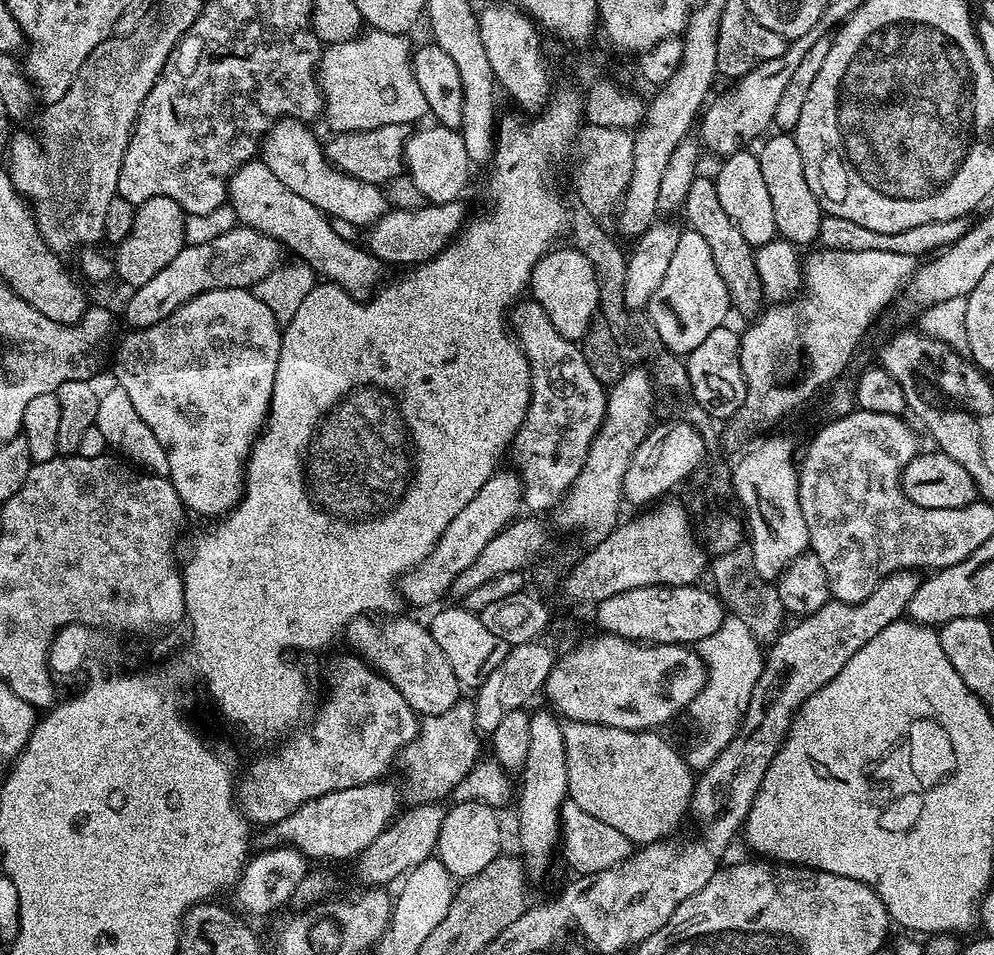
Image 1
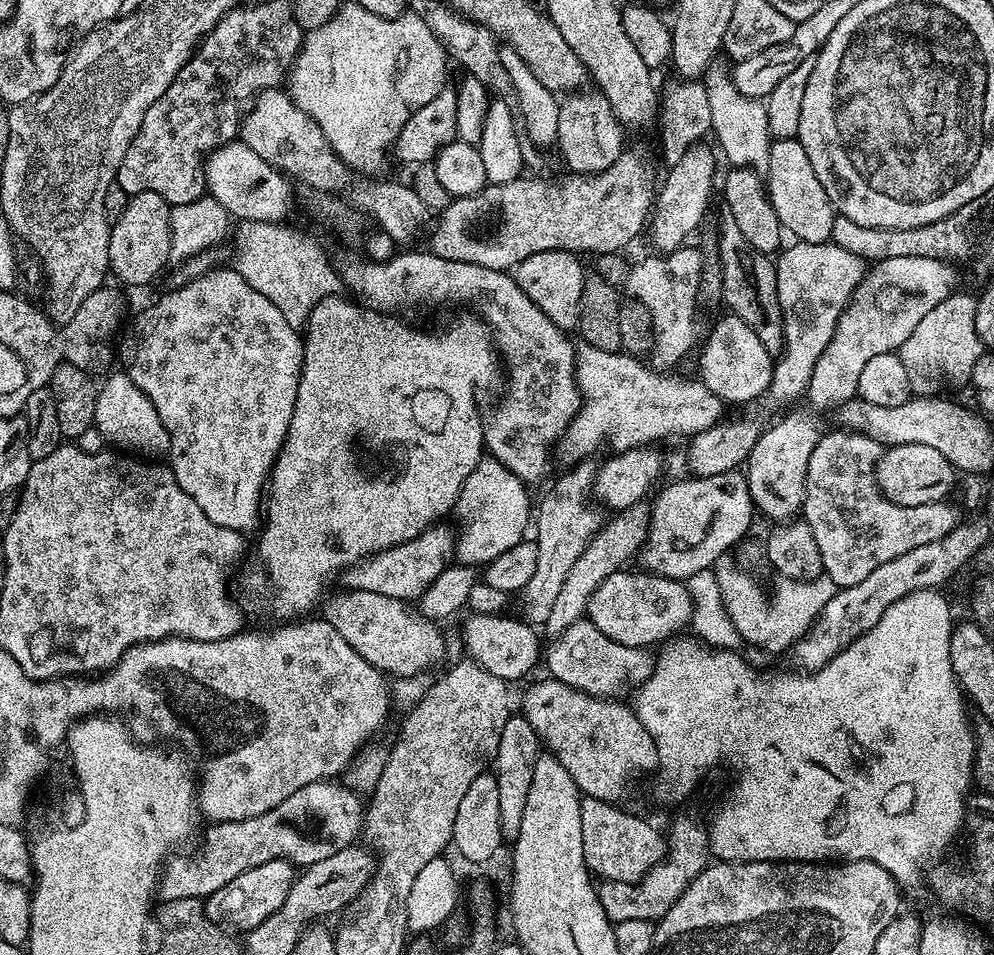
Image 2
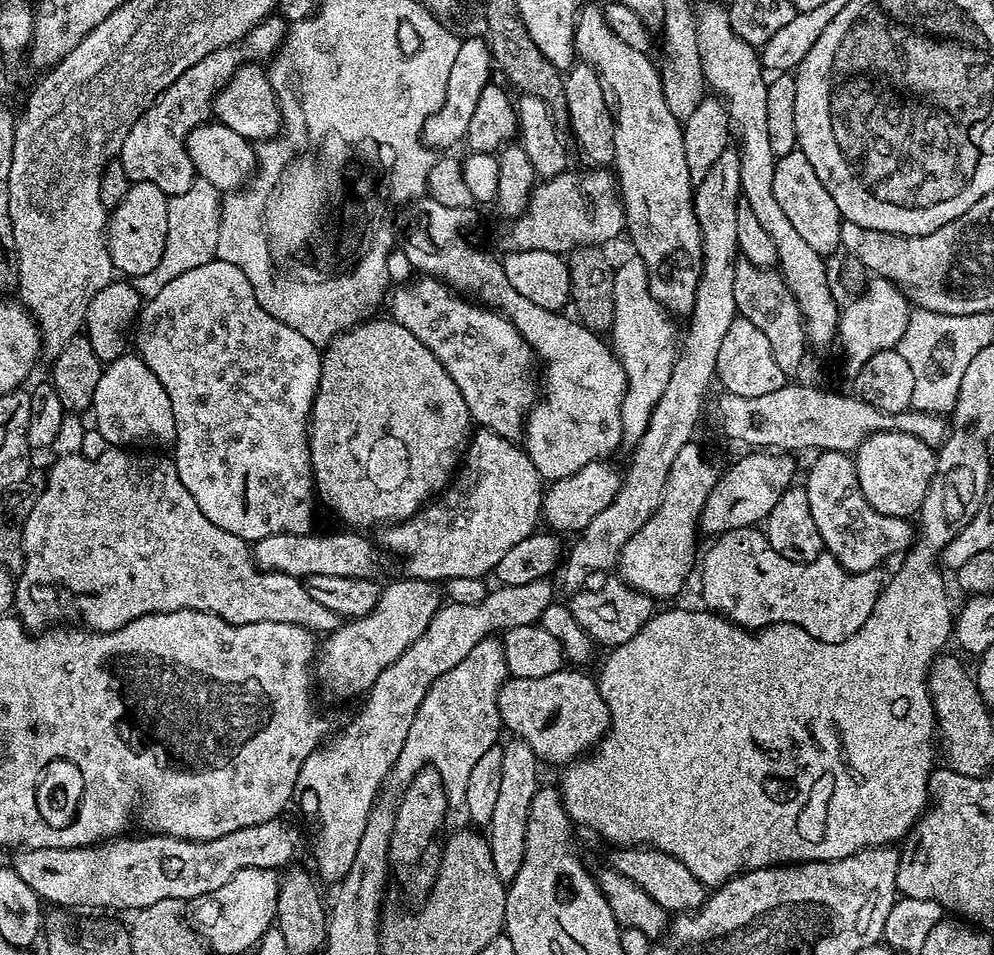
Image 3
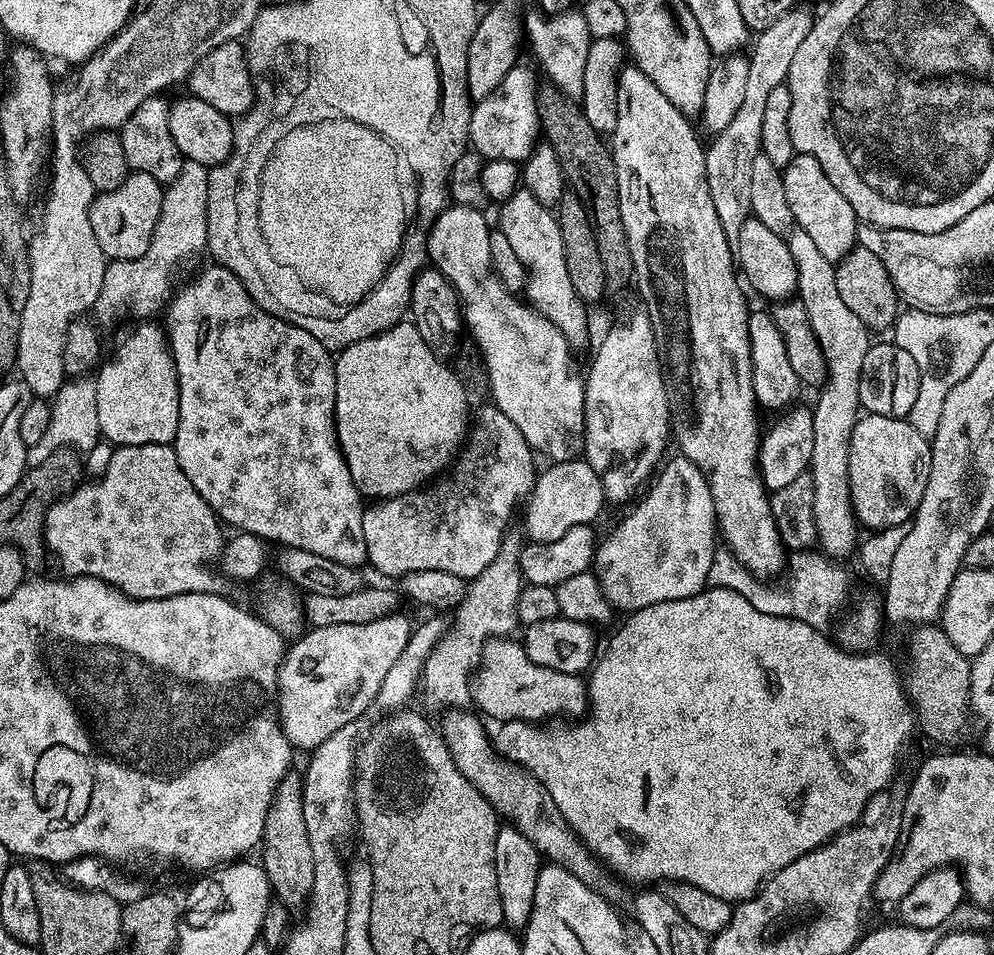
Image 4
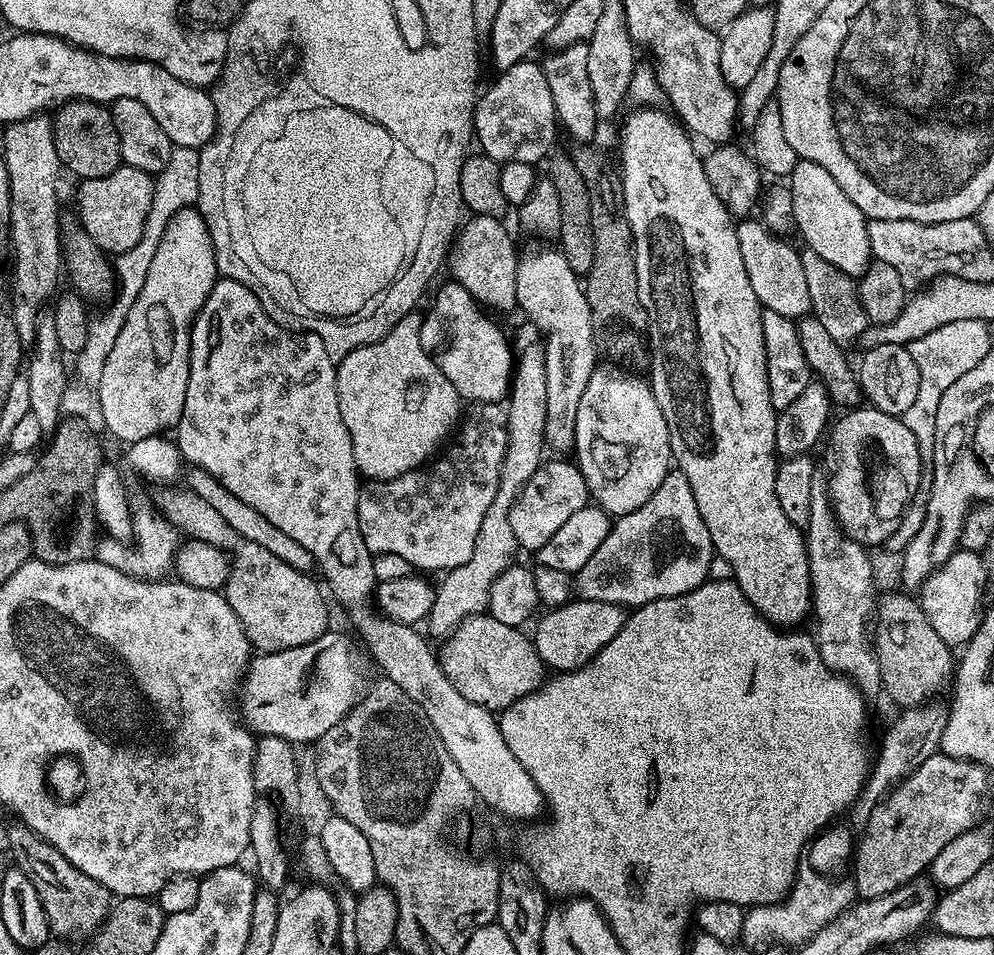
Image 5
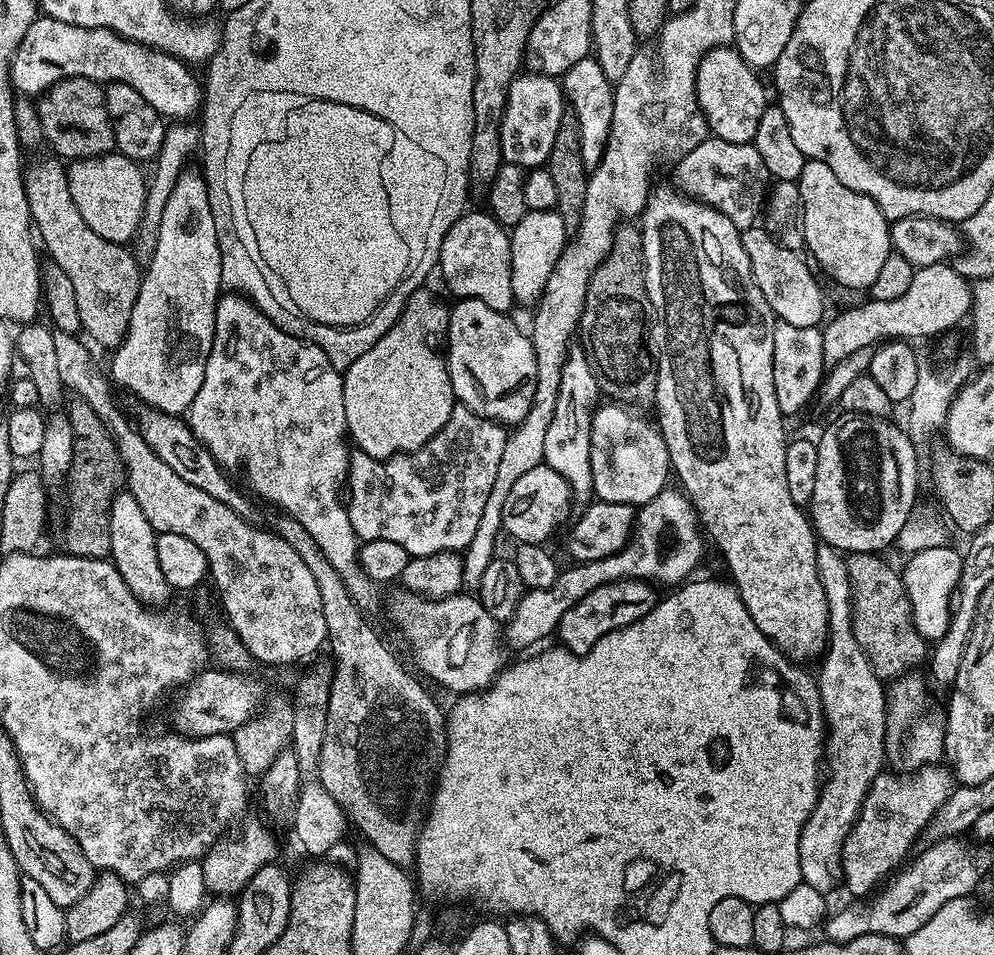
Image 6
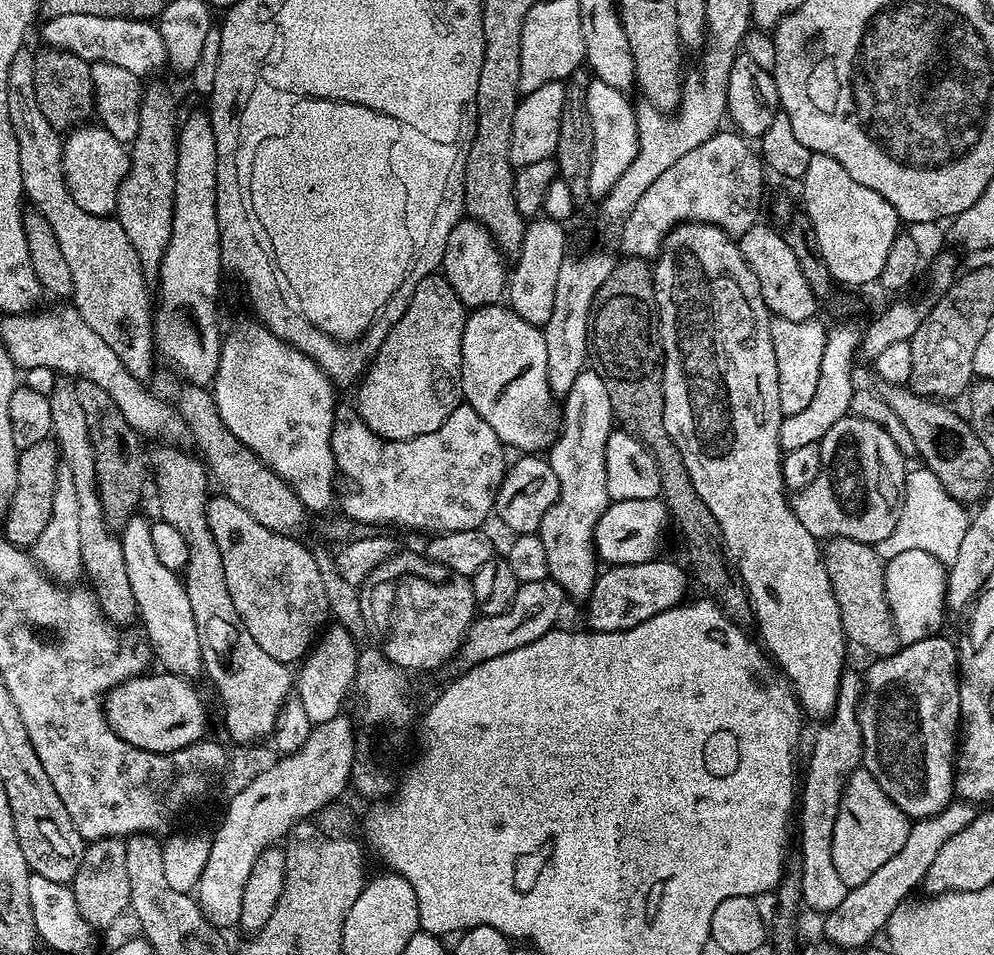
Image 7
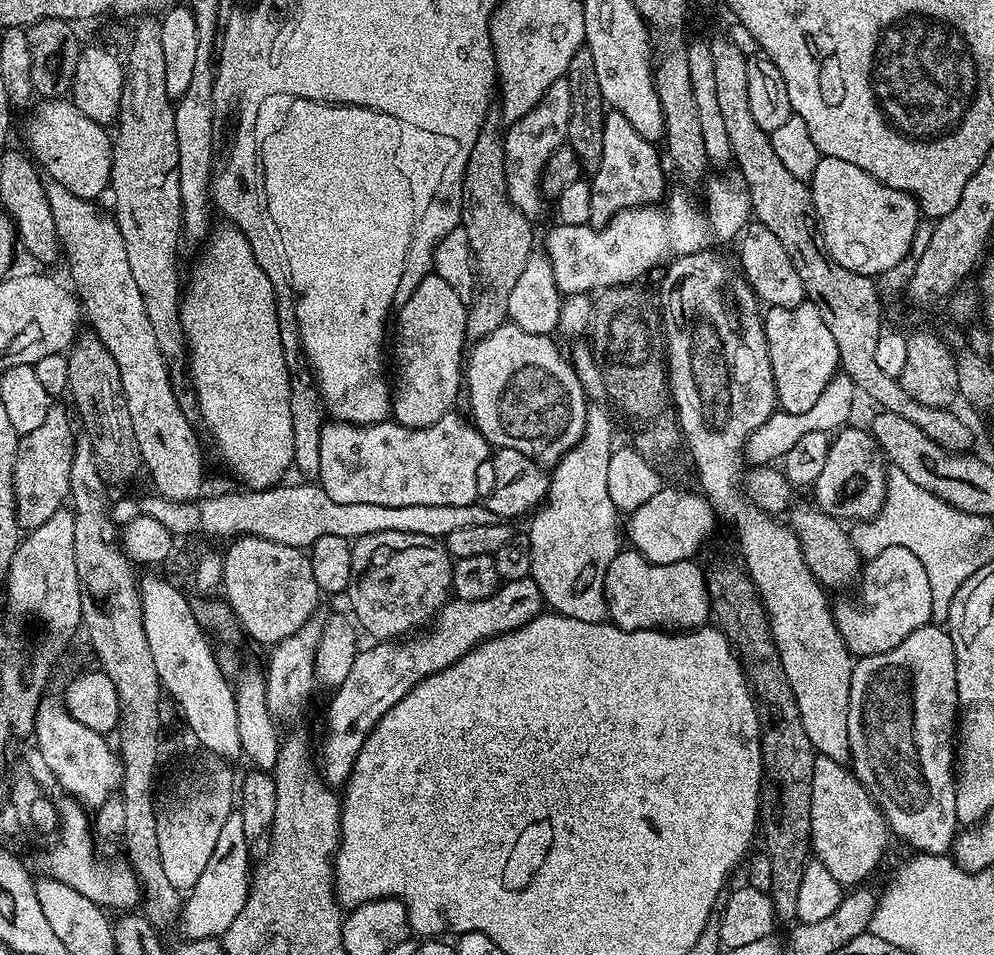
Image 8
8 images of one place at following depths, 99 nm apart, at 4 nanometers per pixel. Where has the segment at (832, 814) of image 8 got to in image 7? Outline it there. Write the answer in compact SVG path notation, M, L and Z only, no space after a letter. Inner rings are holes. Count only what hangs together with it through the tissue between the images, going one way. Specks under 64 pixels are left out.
M861 766L850 773L844 782L844 793L838 806L838 814L834 818L834 834L832 849L834 850L834 867L846 886L862 886L874 870L881 868L898 850L902 850L906 842L906 834L910 827L910 818L890 798L886 798L886 790L874 782L874 774Z

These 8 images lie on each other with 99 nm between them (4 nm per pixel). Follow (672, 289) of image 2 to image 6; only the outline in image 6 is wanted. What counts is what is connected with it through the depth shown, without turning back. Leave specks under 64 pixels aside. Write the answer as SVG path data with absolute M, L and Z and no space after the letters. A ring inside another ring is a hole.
M619 402L604 403L593 411L590 430L590 466L595 499L633 506L650 502L650 498L657 496L670 480L664 435L651 419L648 421L639 416L636 413L639 411Z

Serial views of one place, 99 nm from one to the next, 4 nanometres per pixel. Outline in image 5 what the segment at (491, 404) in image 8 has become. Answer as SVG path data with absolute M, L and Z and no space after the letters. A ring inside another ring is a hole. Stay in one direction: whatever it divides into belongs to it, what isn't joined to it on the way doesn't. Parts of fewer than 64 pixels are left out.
M447 282L436 292L436 301L432 309L423 313L420 322L420 341L432 361L440 366L442 374L450 378L450 386L459 394L461 401L479 402L482 404L495 404L503 401L509 395L514 375L514 348L508 345L504 332L491 320L489 313L462 285L455 282Z

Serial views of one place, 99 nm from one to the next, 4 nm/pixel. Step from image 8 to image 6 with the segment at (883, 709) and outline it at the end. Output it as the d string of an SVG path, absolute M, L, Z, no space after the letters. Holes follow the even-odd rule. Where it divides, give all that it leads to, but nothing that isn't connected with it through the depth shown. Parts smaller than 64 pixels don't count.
M909 674L887 685L888 717L884 734L884 751L893 769L912 774L921 768L936 766L945 755L945 721L936 716L928 717L924 707L928 704L928 688L920 674ZM941 756L941 760L940 760ZM893 764L893 765L892 765ZM901 768L901 769L900 769Z

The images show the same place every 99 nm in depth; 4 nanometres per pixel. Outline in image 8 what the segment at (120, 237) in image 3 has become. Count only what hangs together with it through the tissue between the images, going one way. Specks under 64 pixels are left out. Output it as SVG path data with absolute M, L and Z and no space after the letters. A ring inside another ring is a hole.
M57 98L54 100L41 99L40 105L36 108L36 121L32 124L32 129L28 132L28 144L31 155L39 164L39 167L46 173L48 180L58 182L83 200L93 202L99 201L99 196L109 191L112 183L112 145L113 137L109 129L103 124L94 122L94 118L86 118L78 106L74 106L71 99Z

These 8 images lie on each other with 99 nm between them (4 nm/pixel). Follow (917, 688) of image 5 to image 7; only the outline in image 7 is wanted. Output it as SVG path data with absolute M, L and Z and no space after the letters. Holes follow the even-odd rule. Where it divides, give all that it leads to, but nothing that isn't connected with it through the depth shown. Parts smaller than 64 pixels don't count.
M831 537L823 545L822 555L838 610L842 614L842 630L849 641L869 652L869 657L879 658L894 654L901 647L896 637L896 624L886 602L884 565L881 553L866 542L854 542L850 538Z

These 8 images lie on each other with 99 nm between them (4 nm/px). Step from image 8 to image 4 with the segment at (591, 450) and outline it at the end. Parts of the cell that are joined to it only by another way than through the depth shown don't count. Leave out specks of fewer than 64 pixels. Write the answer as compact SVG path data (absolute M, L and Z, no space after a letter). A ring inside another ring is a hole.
M523 186L517 188L516 193L503 201L499 208L498 231L506 234L506 242L510 242L514 254L518 254L518 262L524 264L527 303L542 318L554 322L573 349L580 350L588 340L589 309L574 292L570 274L566 271L566 250L562 246L562 230L557 213L549 205L538 202L538 198L534 198L534 194Z

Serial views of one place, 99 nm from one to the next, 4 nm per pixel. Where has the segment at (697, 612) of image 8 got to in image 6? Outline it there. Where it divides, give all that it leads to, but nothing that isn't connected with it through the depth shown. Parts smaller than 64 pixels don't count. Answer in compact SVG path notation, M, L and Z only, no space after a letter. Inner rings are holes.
M619 580L598 586L598 590L590 590L582 602L570 606L566 614L562 614L558 629L559 643L569 648L574 654L584 656L606 634L619 628L630 626L638 622L650 609L656 605L658 599L657 589L648 582L629 582Z

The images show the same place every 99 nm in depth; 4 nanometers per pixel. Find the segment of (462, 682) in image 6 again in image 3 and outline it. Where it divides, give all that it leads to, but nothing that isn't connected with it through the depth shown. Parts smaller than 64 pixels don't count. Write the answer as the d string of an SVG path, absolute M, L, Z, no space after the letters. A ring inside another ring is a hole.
M561 670L533 680L509 678L496 699L501 725L507 731L509 728L513 737L525 740L530 750L534 750L536 759L545 765L567 766L591 753L612 723L599 683L593 677L591 680L584 670L568 671Z

